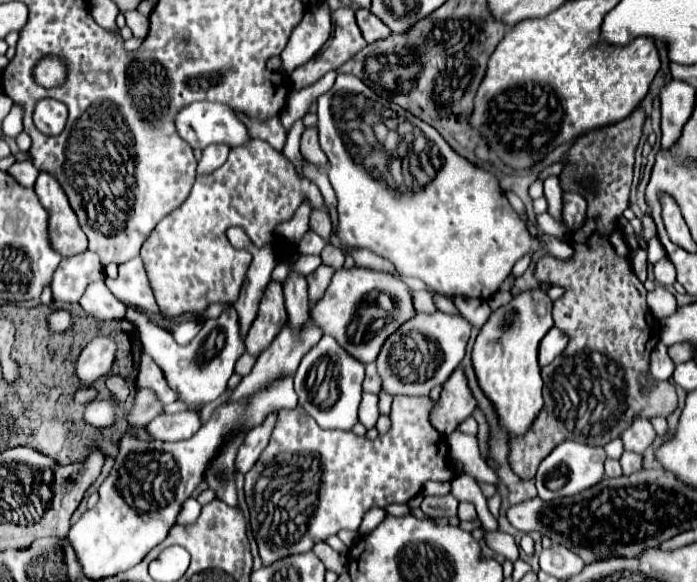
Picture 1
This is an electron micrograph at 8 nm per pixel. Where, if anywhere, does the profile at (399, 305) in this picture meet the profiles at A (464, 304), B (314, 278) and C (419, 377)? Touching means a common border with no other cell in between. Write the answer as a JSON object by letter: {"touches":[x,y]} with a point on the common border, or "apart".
{"A":"apart","B":{"touches":[325,289]},"C":{"touches":[393,333]}}

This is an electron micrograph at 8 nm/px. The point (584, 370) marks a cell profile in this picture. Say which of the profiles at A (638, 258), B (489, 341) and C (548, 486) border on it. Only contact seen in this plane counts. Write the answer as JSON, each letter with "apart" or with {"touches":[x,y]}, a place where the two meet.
{"A":{"touches":[632,269]},"B":{"touches":[539,411]},"C":{"touches":[562,442]}}

